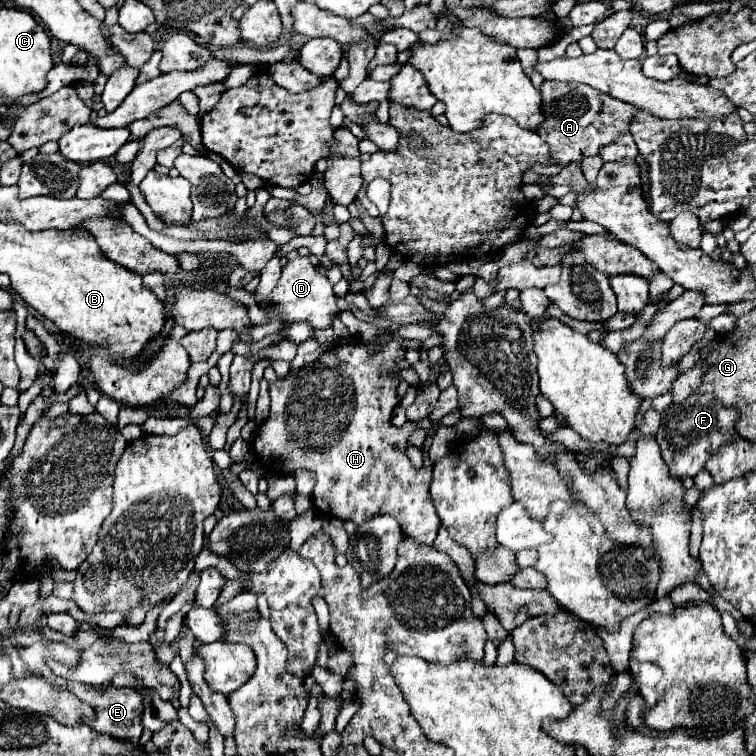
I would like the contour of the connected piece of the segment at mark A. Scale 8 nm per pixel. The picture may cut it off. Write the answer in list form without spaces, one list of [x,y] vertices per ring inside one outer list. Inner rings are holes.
[[[543,81],[541,91],[541,111],[543,123],[535,129],[535,133],[549,145],[549,153],[559,167],[567,167],[571,163],[583,163],[585,157],[599,155],[601,147],[611,145],[621,137],[621,133],[631,133],[629,125],[633,117],[639,113],[637,107],[617,101],[607,93],[601,93],[589,85],[581,83],[561,83],[561,81]]]

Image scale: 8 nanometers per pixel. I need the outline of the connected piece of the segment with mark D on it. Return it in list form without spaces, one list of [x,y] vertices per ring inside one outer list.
[[[295,257],[287,261],[283,267],[281,279],[275,285],[275,289],[269,295],[273,311],[285,321],[285,323],[297,323],[297,321],[309,321],[313,329],[325,329],[331,327],[333,315],[337,313],[335,305],[335,293],[333,285],[329,283],[327,277],[319,275],[315,271],[315,265],[307,257]]]

